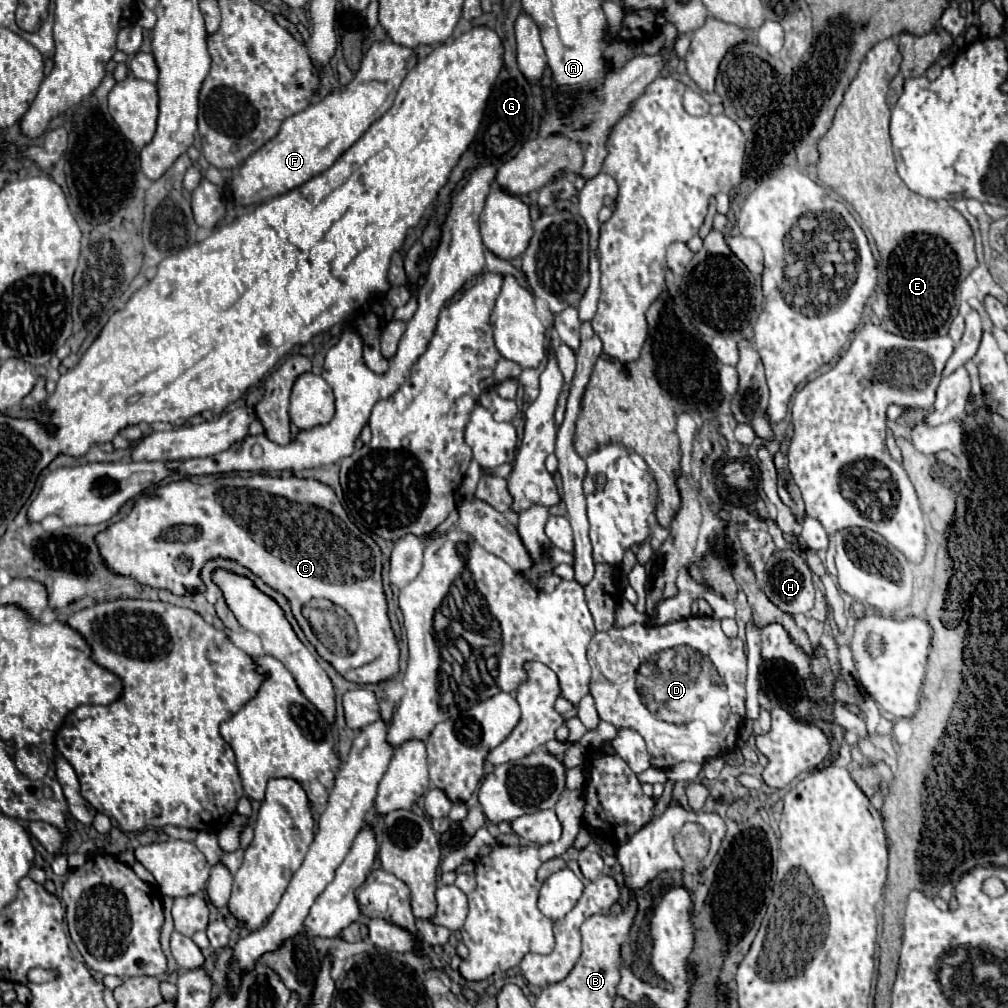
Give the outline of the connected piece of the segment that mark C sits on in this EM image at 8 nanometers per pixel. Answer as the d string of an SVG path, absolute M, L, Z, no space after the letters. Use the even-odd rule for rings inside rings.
M253 474L249 478L223 476L209 484L177 480L159 485L153 496L139 496L135 500L133 510L127 518L111 524L107 532L99 534L99 548L103 548L107 564L111 564L111 568L115 568L115 572L119 572L121 576L135 576L135 580L139 580L141 584L147 584L151 588L165 588L177 596L183 596L187 592L199 592L205 588L199 578L199 570L209 558L221 556L237 560L291 602L293 616L297 618L299 626L303 628L309 642L317 648L317 652L319 640L311 632L309 622L303 618L301 608L311 598L322 598L312 600L331 600L347 610L347 614L355 620L357 626L359 648L349 658L325 658L345 680L351 680L355 684L379 684L399 672L399 646L387 616L387 602L381 582L381 550L369 534L363 534L349 520L335 492L319 480ZM179 524L197 526L199 536L191 542L167 542L163 538L165 532L171 526Z

